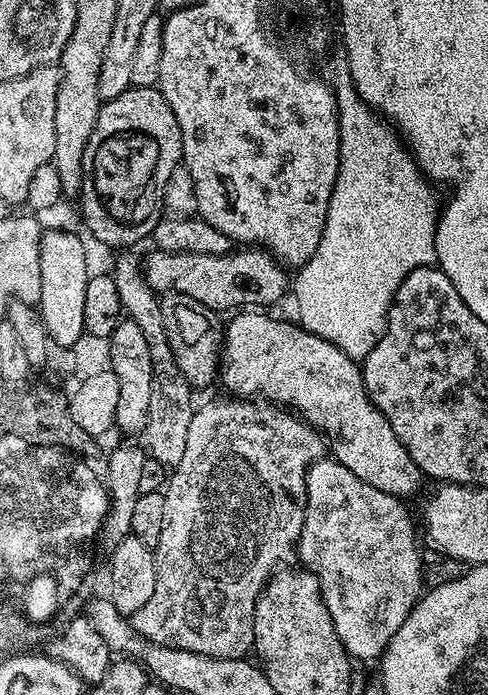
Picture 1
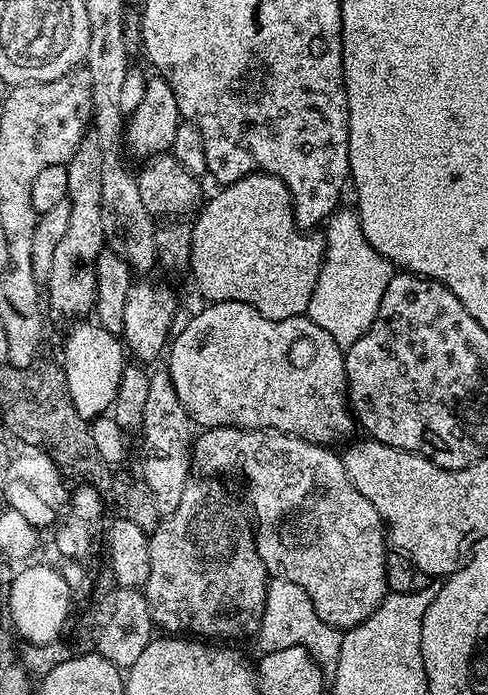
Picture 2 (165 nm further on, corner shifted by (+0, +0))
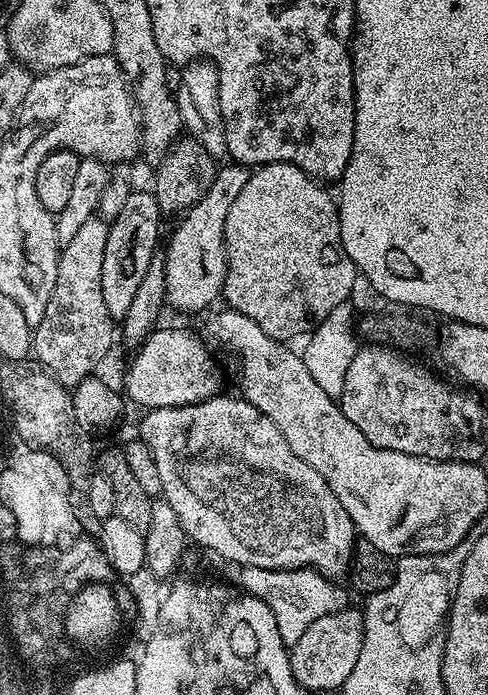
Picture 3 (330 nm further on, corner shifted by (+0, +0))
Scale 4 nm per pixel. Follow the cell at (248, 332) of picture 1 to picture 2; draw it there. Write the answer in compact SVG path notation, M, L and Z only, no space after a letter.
M217 300L204 307L208 308L202 309L180 333L177 331L171 337L170 347L166 352L168 377L172 379L172 385L178 394L178 402L182 402L182 406L187 410L188 417L192 419L193 425L204 430L210 428L242 428L245 430L285 432L287 436L297 436L303 440L308 440L311 444L325 446L335 445L335 440L345 439L344 441L347 441L349 439L347 436L352 432L352 424L354 428L354 413L347 397L348 379L344 369L345 349L340 348L338 342L334 342L334 338L330 338L330 334L326 334L326 330L322 330L322 326L318 326L313 320L308 319L307 315L271 320L262 314L258 314L258 310L254 310L254 306L250 306L246 302Z

